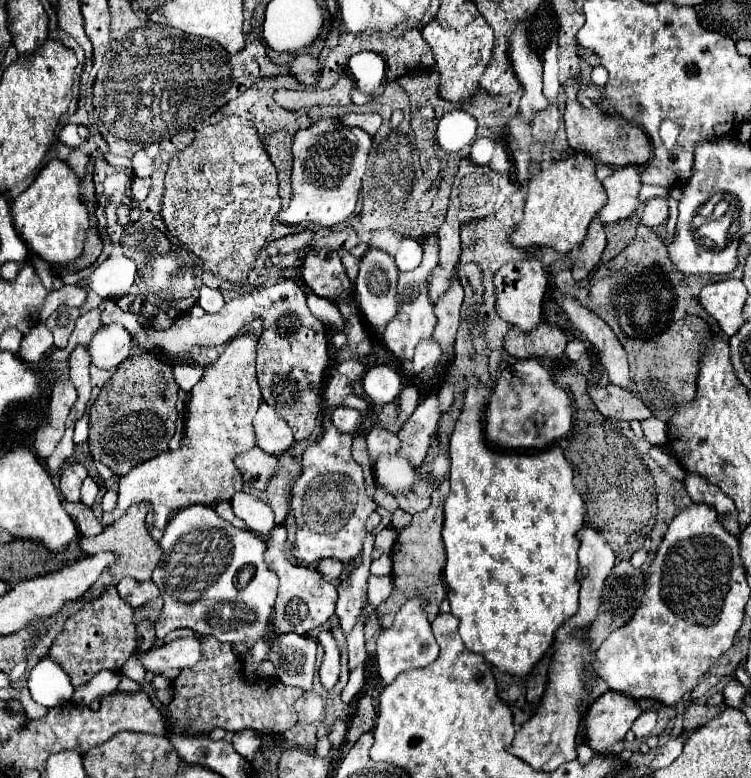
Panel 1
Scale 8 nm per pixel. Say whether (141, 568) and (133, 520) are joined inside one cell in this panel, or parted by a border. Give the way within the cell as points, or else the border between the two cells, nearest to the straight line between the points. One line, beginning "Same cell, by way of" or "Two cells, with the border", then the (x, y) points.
Same cell, by way of (125, 544)

